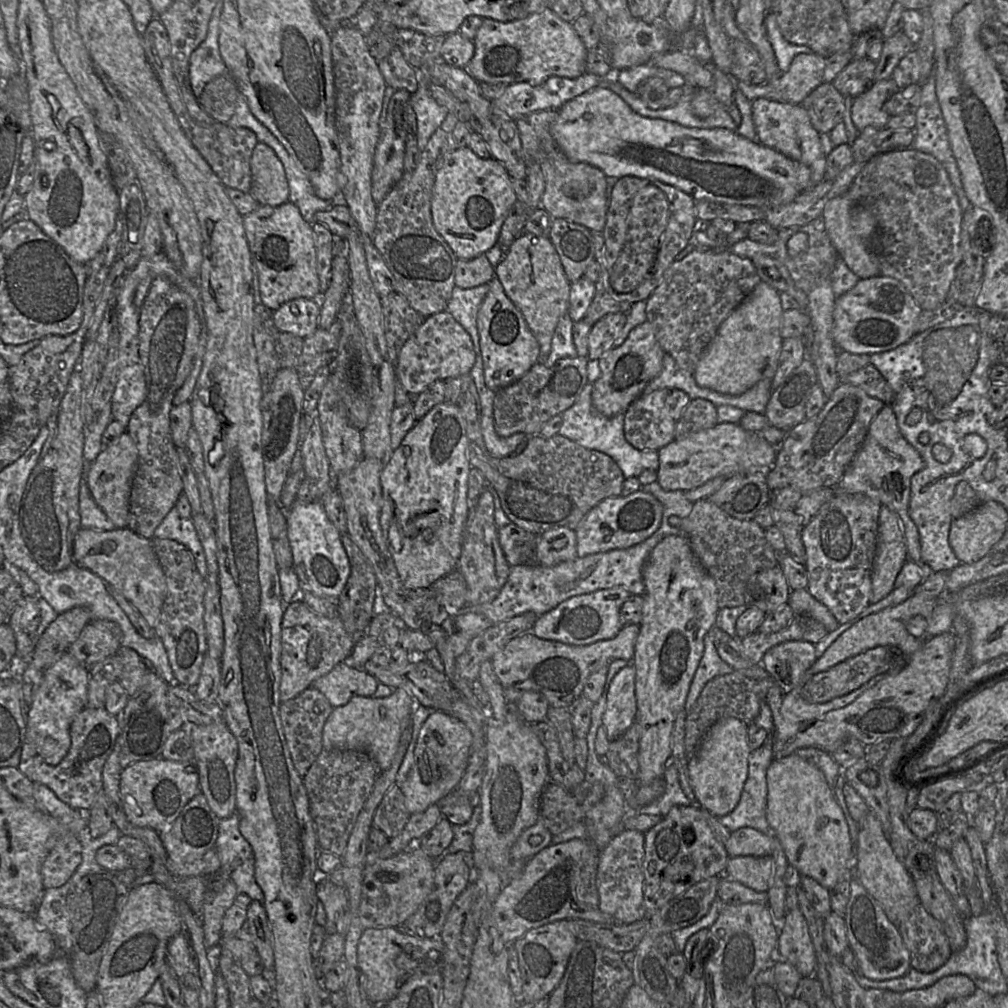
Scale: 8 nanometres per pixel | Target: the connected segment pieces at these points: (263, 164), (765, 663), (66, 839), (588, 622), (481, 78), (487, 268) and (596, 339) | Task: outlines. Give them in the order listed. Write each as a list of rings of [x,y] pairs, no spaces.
[[[258,142],[251,158],[250,193],[260,205],[278,206],[289,201],[284,166],[275,151]]]
[[[787,641],[766,651],[761,664],[783,694],[787,694],[799,684],[815,661],[814,644],[807,641]]]
[[[73,833],[63,835],[49,851],[42,868],[45,889],[65,884],[82,861],[82,843]]]
[[[615,587],[571,597],[538,616],[530,632],[540,639],[576,646],[612,639],[623,627],[619,617],[620,609],[630,595],[624,588]]]
[[[550,8],[509,22],[484,18],[473,43],[475,46],[474,55],[466,69],[478,82],[505,85],[520,82],[541,84],[551,76],[573,79],[586,72],[587,48],[573,28],[572,23],[560,18]]]
[[[484,253],[469,260],[457,259],[454,283],[462,289],[473,288],[490,282],[494,273]]]
[[[609,313],[604,315],[592,327],[588,335],[589,361],[598,361],[612,349],[627,320],[627,313]]]

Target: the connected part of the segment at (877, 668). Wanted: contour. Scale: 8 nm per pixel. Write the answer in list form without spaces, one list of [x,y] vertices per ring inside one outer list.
[[[878,646],[819,672],[804,685],[801,697],[808,703],[820,704],[847,695],[879,674],[897,674],[908,663],[903,651],[897,646]]]

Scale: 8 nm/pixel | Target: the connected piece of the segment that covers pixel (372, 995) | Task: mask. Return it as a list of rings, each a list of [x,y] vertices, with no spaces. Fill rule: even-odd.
[[[394,927],[364,929],[357,945],[357,961],[364,977],[368,1000],[386,1004],[414,974],[441,972],[444,944],[439,937],[422,938],[398,932]]]

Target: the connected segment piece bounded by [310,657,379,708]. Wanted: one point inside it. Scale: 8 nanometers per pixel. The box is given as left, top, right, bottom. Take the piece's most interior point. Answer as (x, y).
(344, 681)

